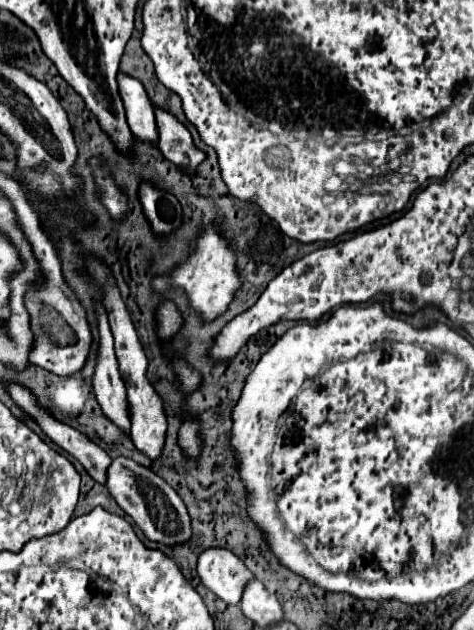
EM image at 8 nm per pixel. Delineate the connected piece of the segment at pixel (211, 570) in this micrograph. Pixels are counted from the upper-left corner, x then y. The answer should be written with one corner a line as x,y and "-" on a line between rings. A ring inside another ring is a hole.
207,549
199,555
197,573
207,589
229,605
239,605
253,573
227,549

